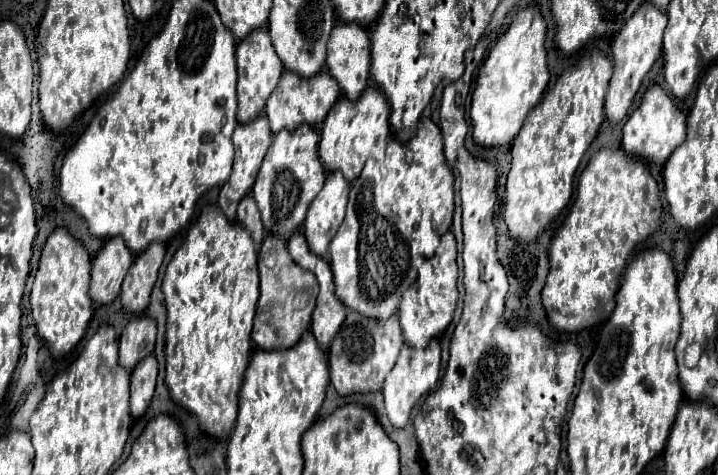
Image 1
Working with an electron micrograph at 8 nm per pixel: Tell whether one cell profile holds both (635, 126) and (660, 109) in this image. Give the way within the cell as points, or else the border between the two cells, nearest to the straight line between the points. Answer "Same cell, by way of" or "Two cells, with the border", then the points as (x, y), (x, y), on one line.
Same cell, by way of (651, 122)

